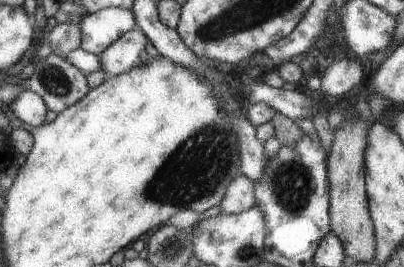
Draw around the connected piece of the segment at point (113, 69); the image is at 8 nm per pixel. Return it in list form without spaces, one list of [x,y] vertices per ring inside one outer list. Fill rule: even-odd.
[[[138,28],[123,33],[115,39],[101,54],[97,55],[101,69],[107,76],[130,71],[137,65],[139,53],[145,50],[148,40]]]

